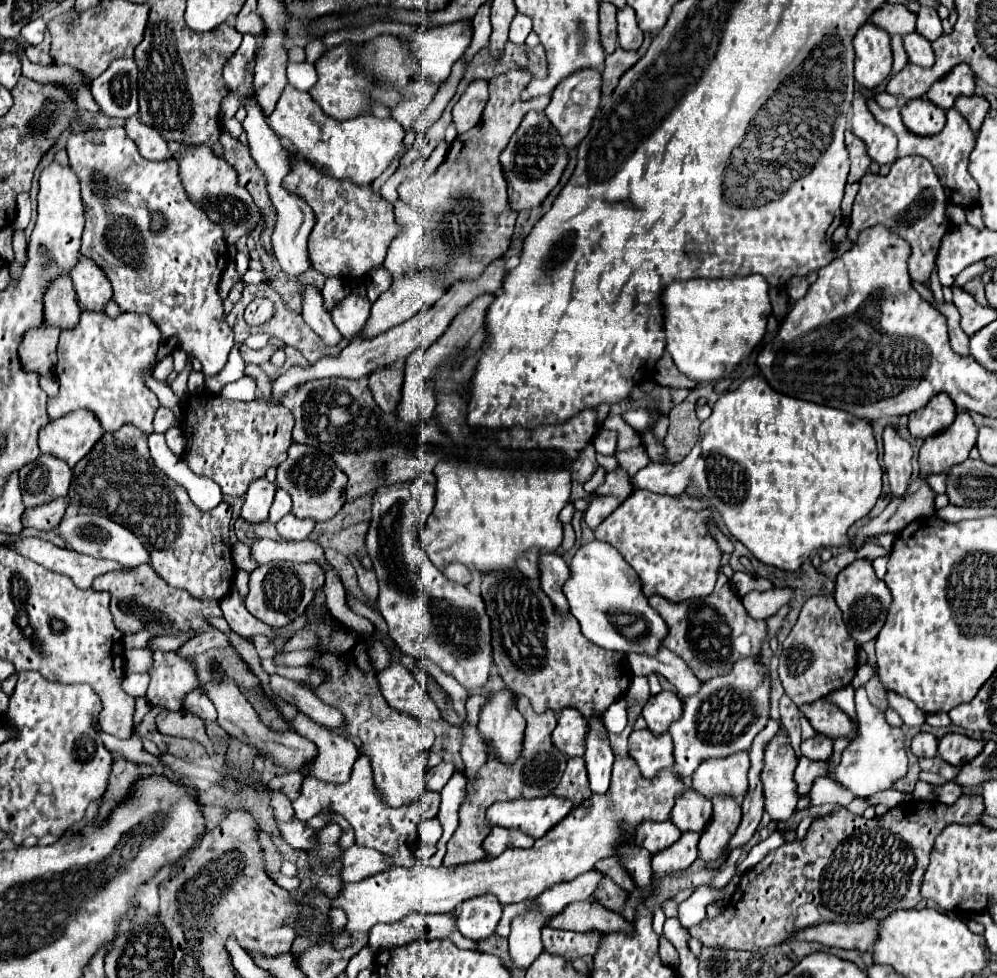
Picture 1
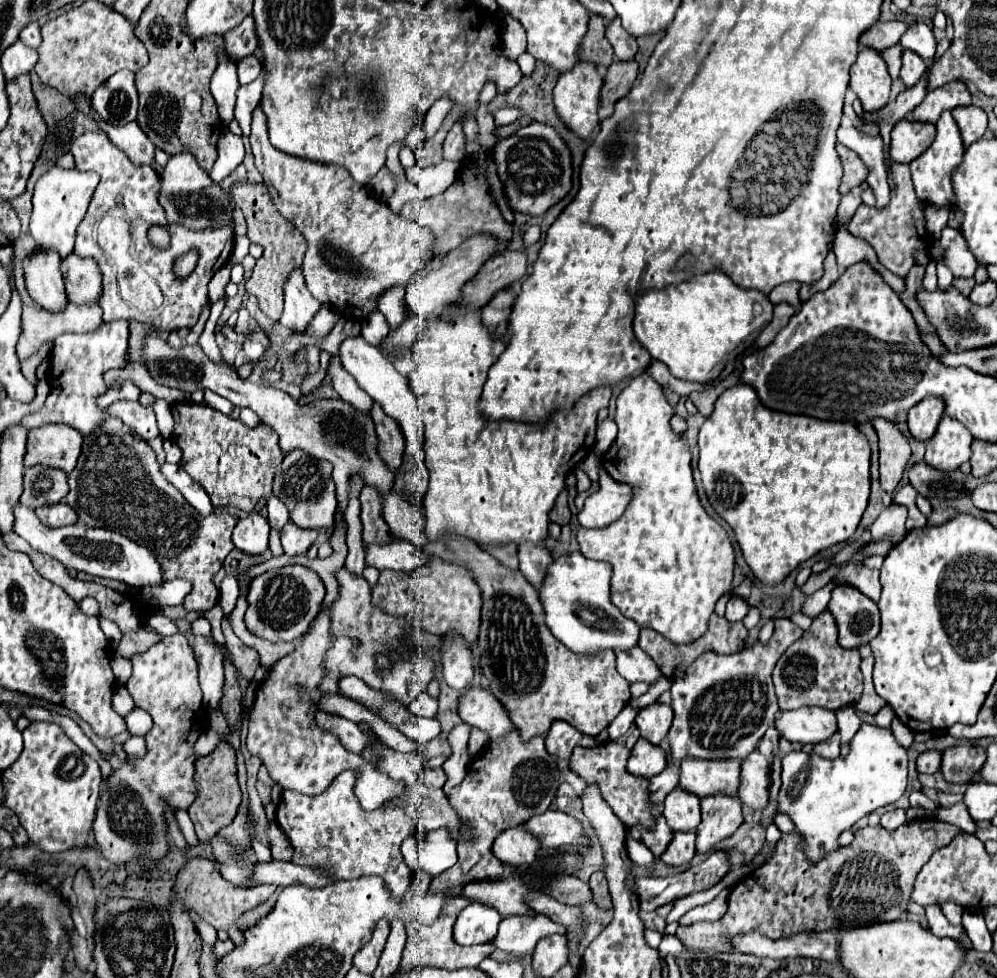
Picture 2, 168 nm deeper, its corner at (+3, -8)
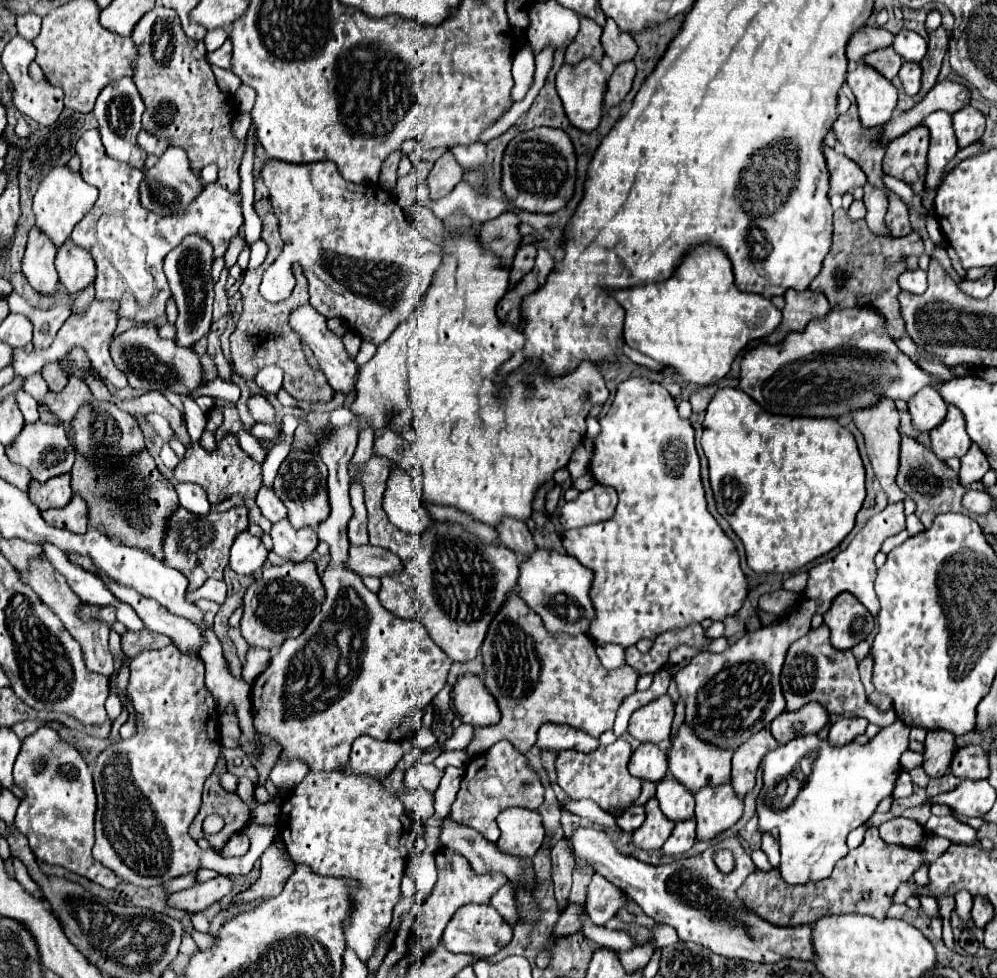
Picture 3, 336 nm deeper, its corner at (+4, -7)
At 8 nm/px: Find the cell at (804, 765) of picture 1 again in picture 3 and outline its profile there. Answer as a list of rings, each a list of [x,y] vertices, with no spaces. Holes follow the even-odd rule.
[[[769,832],[762,834],[761,849],[766,853],[772,868],[776,868],[780,863],[779,841]]]

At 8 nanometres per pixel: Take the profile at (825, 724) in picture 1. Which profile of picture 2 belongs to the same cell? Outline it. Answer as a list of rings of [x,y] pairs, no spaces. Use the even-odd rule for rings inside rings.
[[[801,707],[795,711],[779,713],[775,727],[791,743],[815,745],[827,741],[837,731],[835,713],[821,707]]]

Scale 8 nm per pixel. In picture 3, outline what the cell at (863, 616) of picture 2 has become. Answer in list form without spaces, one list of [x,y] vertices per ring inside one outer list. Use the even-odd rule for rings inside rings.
[[[852,594],[836,596],[830,610],[824,614],[824,624],[830,628],[832,646],[850,650],[866,640],[874,630],[874,616]]]

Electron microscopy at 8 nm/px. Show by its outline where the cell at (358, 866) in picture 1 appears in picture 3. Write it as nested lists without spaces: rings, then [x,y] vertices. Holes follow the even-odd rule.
[[[216,876],[214,880],[208,880],[204,884],[194,884],[188,890],[180,890],[168,898],[168,902],[176,908],[188,910],[188,912],[198,912],[210,906],[212,902],[222,900],[224,896],[232,894],[234,890],[234,880],[230,876]]]

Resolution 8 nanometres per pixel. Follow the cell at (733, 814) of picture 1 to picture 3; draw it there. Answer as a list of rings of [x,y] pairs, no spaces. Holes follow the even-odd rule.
[[[730,784],[708,786],[696,794],[696,838],[712,840],[742,816],[742,800]]]

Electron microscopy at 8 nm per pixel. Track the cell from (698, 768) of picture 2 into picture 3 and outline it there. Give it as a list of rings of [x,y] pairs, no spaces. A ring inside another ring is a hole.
[[[682,726],[676,738],[672,738],[672,748],[668,754],[668,770],[690,792],[698,792],[704,786],[720,786],[730,782],[730,758],[732,758],[732,750],[712,748],[710,744],[696,740],[696,736],[692,736],[692,732],[688,732],[688,728]]]

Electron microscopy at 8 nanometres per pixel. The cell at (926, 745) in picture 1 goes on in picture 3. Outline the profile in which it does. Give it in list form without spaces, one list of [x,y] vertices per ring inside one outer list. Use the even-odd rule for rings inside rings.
[[[930,730],[924,740],[924,762],[922,768],[928,776],[942,776],[948,772],[954,756],[954,734],[948,730]]]

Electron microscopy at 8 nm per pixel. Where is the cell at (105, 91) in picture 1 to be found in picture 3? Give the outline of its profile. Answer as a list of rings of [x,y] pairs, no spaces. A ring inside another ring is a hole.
[[[124,76],[120,80],[114,80],[112,84],[108,84],[96,98],[96,106],[94,106],[94,116],[98,120],[98,130],[102,134],[102,142],[106,146],[106,152],[126,164],[132,164],[136,168],[144,166],[144,158],[146,154],[136,146],[136,132],[140,132],[140,116],[144,112],[144,102],[136,90],[136,84],[132,78]]]

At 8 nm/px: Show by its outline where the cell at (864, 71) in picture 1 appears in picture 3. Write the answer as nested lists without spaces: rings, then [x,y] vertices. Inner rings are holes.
[[[860,62],[852,72],[848,72],[846,82],[856,96],[860,120],[866,128],[880,126],[890,120],[898,100],[896,88],[890,80],[880,76],[876,68]]]

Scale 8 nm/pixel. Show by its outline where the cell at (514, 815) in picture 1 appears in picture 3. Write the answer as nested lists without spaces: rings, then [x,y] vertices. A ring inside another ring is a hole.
[[[576,828],[570,836],[570,844],[576,858],[586,860],[590,866],[594,866],[596,872],[600,872],[612,884],[622,888],[628,894],[628,898],[632,898],[642,908],[642,912],[652,916],[658,924],[674,926],[680,940],[690,940],[700,946],[706,946],[708,950],[720,956],[748,962],[816,958],[810,926],[774,926],[766,920],[756,918],[756,914],[748,914],[748,910],[742,908],[740,900],[736,898],[736,890],[738,886],[742,886],[744,878],[748,878],[748,874],[756,870],[756,866],[750,854],[740,844],[740,840],[734,836],[720,840],[716,846],[710,846],[708,850],[696,856],[660,866],[640,862],[632,856],[622,856],[616,850],[612,838],[606,832],[594,828]],[[720,848],[726,848],[734,854],[734,870],[728,874],[720,872],[714,864],[714,852]]]

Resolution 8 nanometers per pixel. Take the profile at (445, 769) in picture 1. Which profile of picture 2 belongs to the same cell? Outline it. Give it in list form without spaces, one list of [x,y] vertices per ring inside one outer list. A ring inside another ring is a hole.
[[[423,767],[421,769],[421,783],[425,787],[435,787],[435,789],[441,789],[447,781],[447,775],[443,771],[443,767],[435,767],[435,769],[427,769]]]

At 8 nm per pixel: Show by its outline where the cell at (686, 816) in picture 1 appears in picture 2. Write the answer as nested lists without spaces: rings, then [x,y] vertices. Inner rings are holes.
[[[673,789],[669,797],[665,799],[665,819],[673,831],[687,831],[695,829],[701,821],[701,807],[699,807],[699,797],[693,793],[687,793],[685,789]]]

